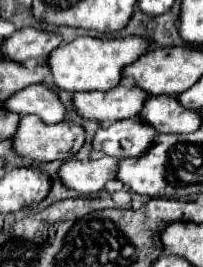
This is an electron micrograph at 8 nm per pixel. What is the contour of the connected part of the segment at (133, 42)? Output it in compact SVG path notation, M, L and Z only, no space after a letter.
M76 37L68 45L60 45L52 51L48 65L54 75L54 83L66 91L110 91L122 81L126 65L134 63L152 47L150 37Z

